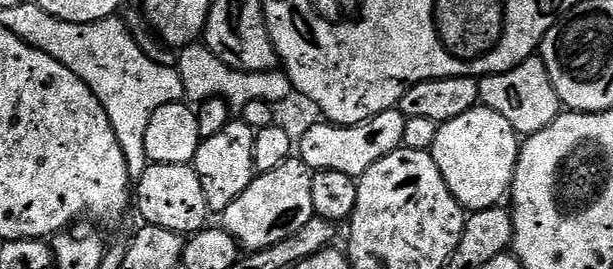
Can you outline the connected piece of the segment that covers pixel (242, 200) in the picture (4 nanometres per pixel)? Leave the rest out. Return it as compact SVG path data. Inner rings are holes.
M292 158L281 162L281 166L276 166L274 170L261 172L256 175L253 182L229 206L221 213L221 226L236 240L240 249L244 253L265 250L277 242L282 242L284 238L289 238L289 234L297 234L309 218L315 216L313 210L313 169L304 160Z

